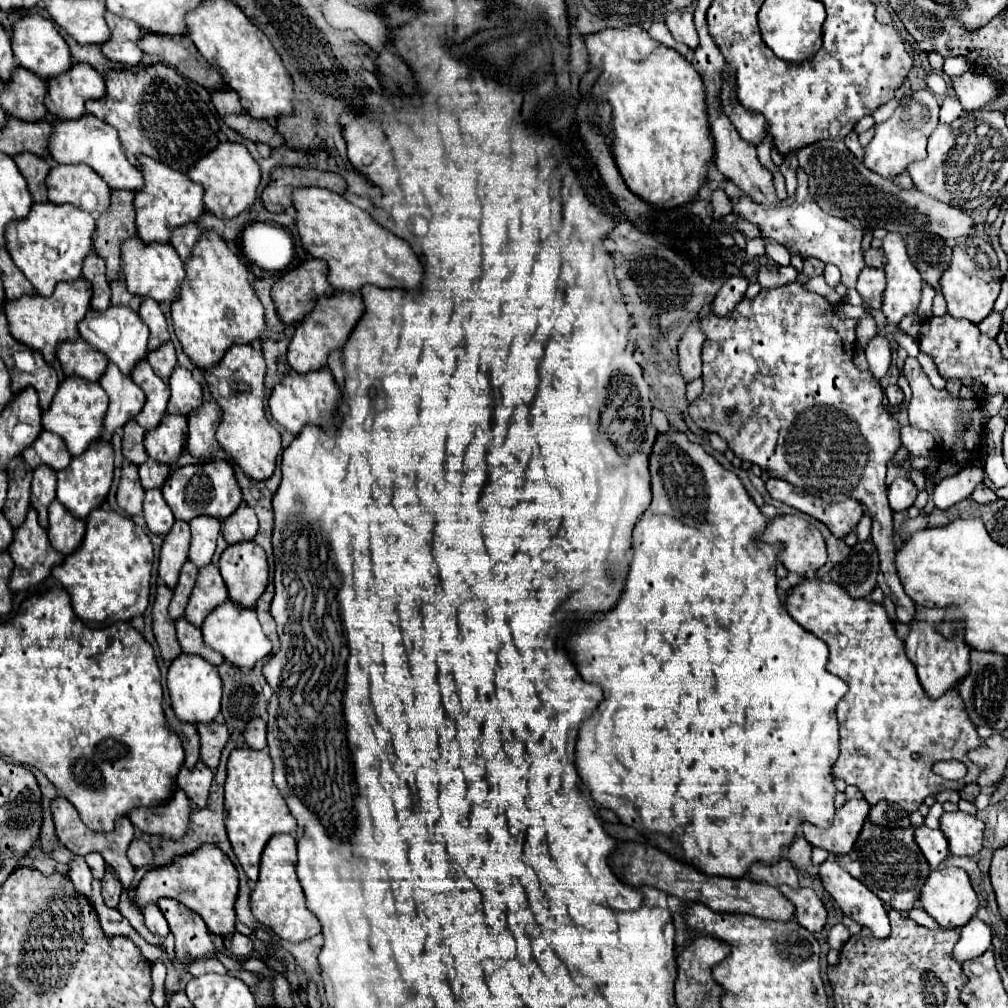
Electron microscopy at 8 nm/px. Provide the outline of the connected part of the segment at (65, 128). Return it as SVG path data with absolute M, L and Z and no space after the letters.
M84 115L72 121L54 121L52 135L48 137L48 151L56 163L84 163L90 165L112 189L138 191L144 185L142 173L128 163L124 149L120 147L118 133L112 125L98 119L96 115Z

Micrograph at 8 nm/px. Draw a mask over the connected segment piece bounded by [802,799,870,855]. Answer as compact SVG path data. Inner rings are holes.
M850 799L842 809L836 811L832 827L820 831L810 823L802 825L802 833L812 847L826 849L834 855L846 855L852 851L854 841L858 839L864 821L868 819L870 805L866 799Z

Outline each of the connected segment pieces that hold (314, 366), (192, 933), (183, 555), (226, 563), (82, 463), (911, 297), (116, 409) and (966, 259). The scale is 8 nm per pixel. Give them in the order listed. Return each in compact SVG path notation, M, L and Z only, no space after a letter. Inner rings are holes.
M336 291L330 297L320 297L314 305L314 309L298 323L292 341L288 345L288 363L296 373L310 373L326 367L328 353L340 349L348 335L352 333L354 325L364 313L364 303L358 293L344 293Z
M168 897L158 899L158 907L162 909L170 931L176 937L176 957L180 961L194 961L214 951L208 927L200 915L190 911L180 901Z
M176 521L170 533L164 537L158 565L158 573L170 589L174 589L178 583L180 567L188 559L188 547L190 547L190 527L186 521Z
M244 541L236 545L228 545L226 551L220 557L220 573L224 577L224 583L228 587L228 595L232 601L254 609L256 599L264 593L268 585L268 563L266 563L266 553L254 543L254 541Z
M98 439L96 443L90 443L84 455L72 457L70 465L62 471L58 471L58 499L60 503L80 519L86 519L86 515L100 507L102 501L108 495L108 489L112 485L112 475L114 475L114 449L108 441Z
M888 233L884 239L886 263L886 291L882 313L888 323L898 325L904 317L914 315L920 303L922 277L906 253L906 241L900 233Z
M110 363L100 377L100 385L110 397L110 405L104 417L104 431L112 435L116 429L124 427L128 419L134 419L136 413L142 411L146 397L144 391L132 381L130 375L118 371L114 363Z
M968 237L962 245L954 247L952 261L940 277L940 291L948 303L948 313L952 317L980 323L984 317L992 313L994 301L1000 293L1000 283L1002 283L1002 273L992 245L982 237Z

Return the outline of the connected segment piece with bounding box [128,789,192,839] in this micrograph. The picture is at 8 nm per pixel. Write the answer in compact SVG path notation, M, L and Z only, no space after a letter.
M176 789L172 799L156 807L136 807L128 813L134 827L148 835L164 835L170 839L184 837L190 823L190 801L184 791Z

